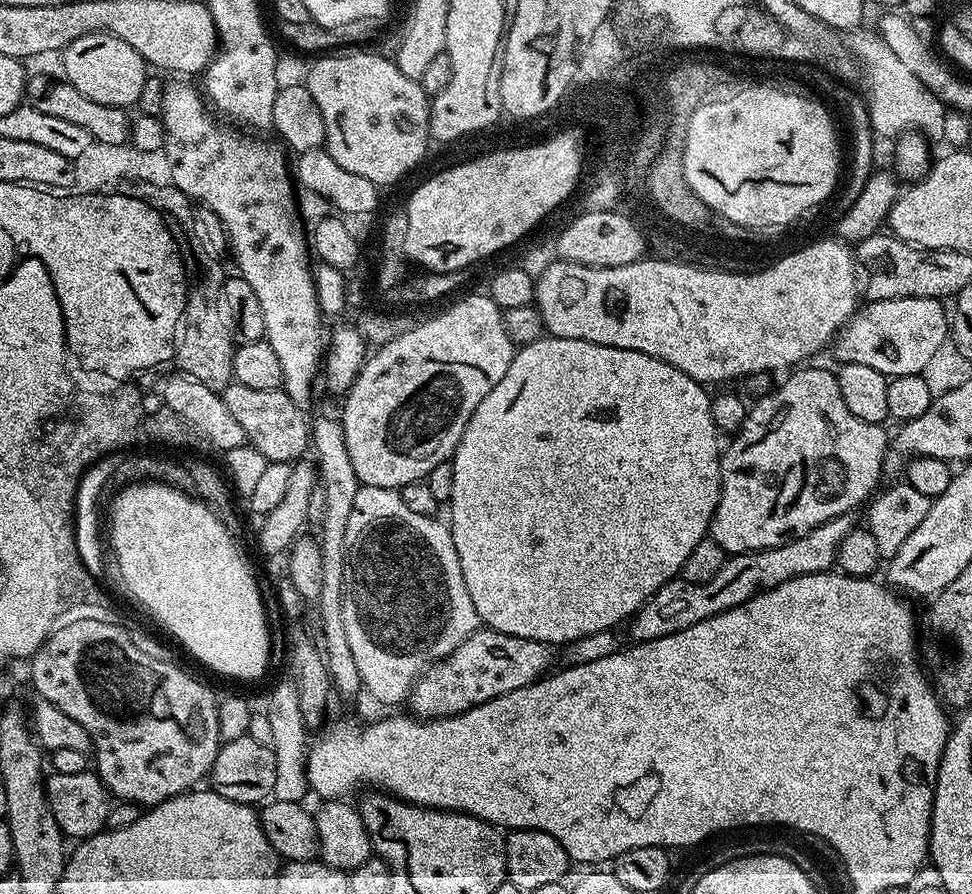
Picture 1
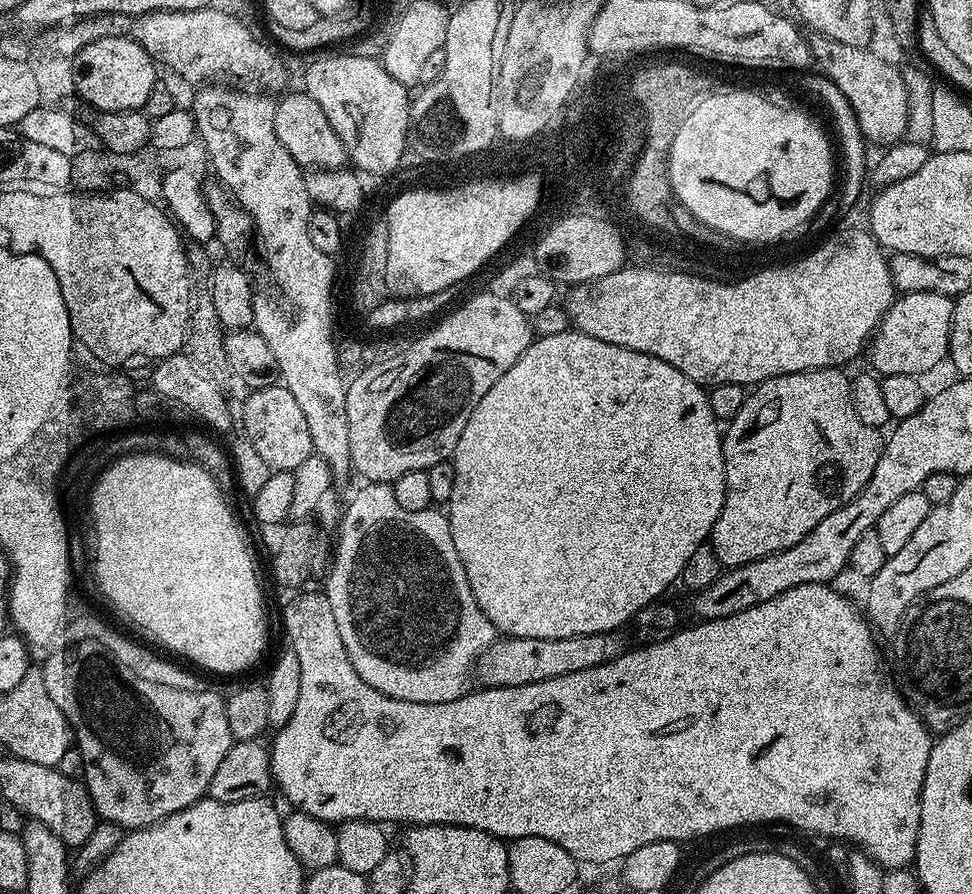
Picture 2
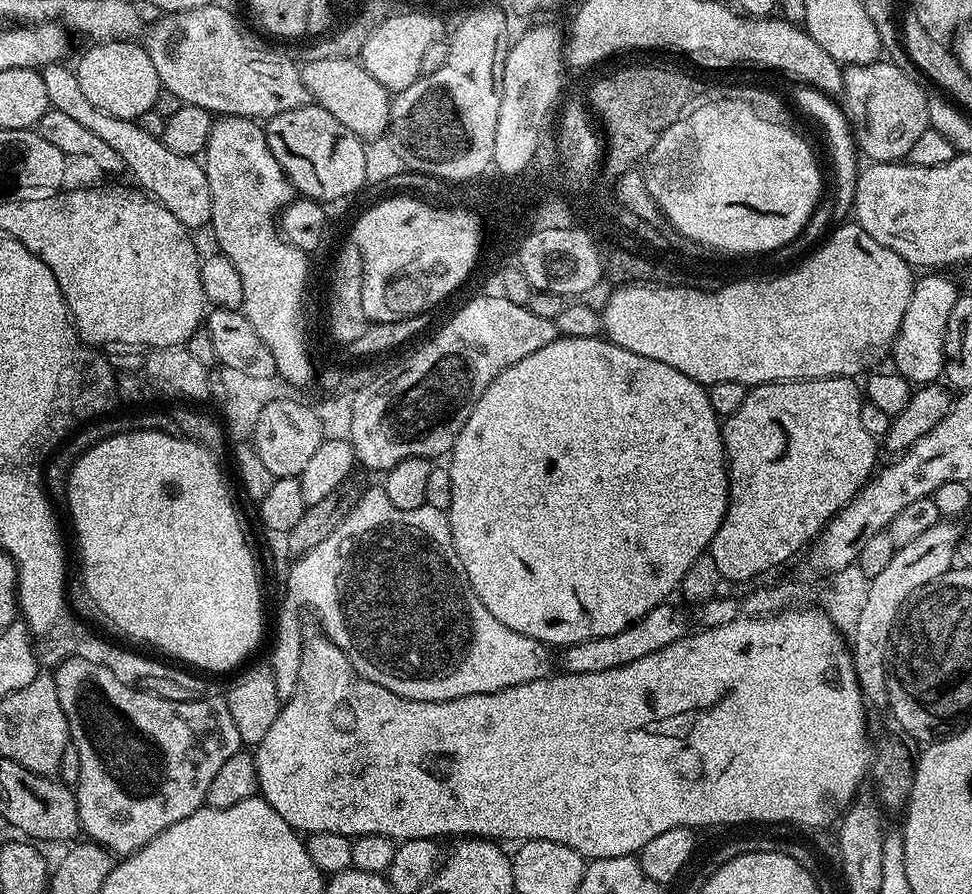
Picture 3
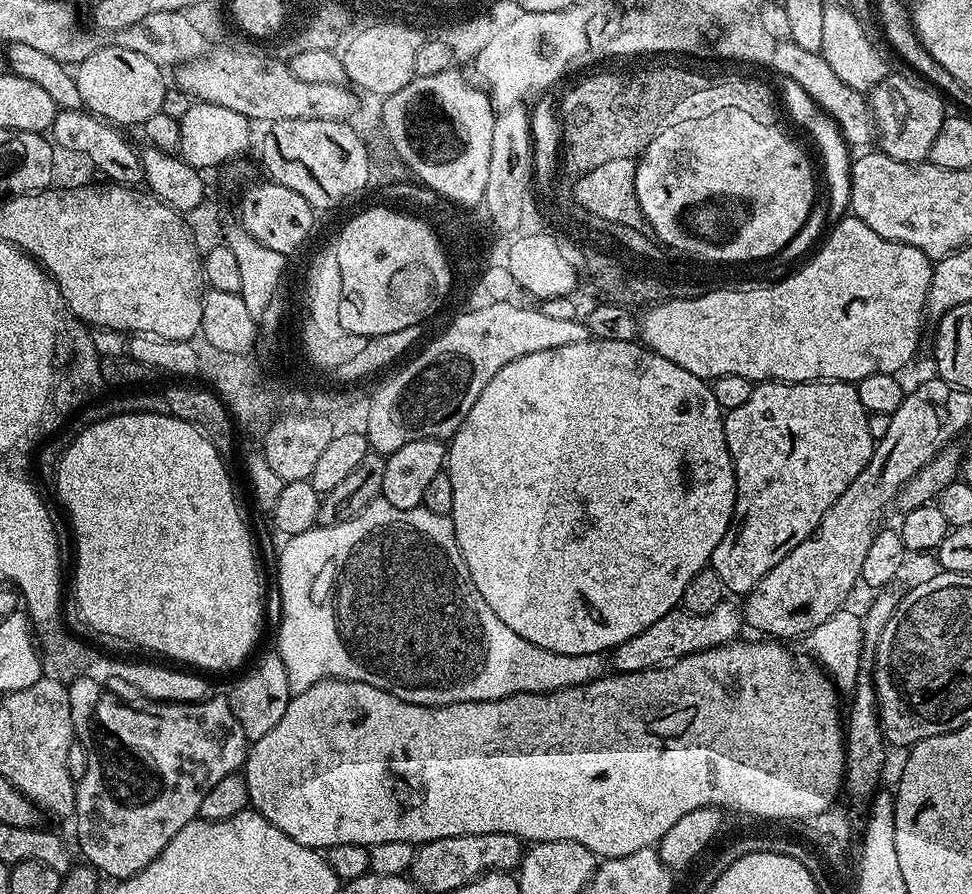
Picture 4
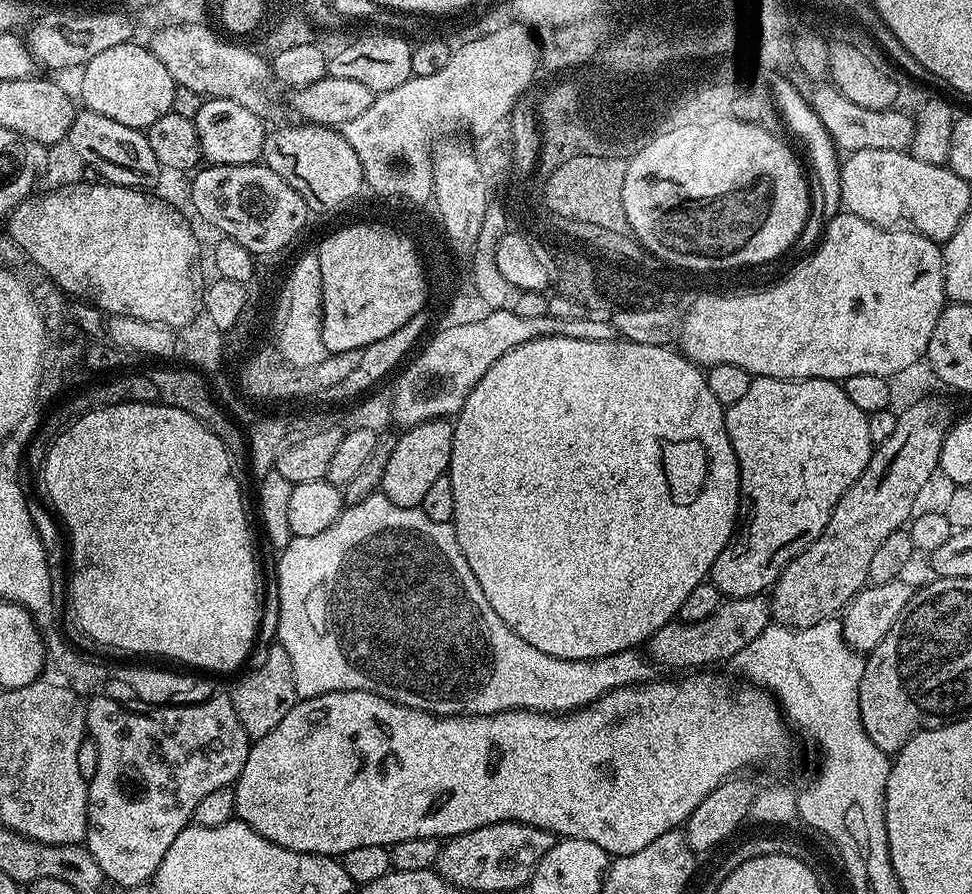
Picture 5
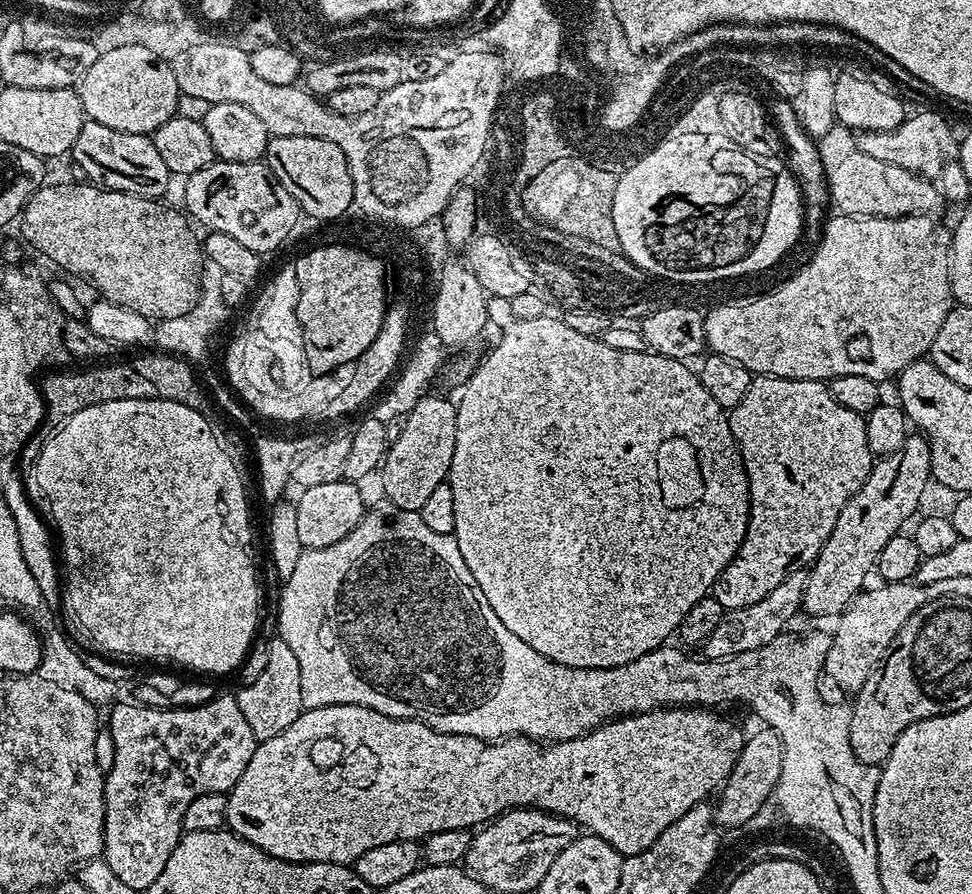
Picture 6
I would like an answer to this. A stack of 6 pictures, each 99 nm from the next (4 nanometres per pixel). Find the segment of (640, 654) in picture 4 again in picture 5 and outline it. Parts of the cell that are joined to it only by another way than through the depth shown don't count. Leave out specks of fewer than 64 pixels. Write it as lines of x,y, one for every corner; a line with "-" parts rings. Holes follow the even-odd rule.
763,595
728,598
718,606
718,610
714,610
714,614
710,614
710,618
702,618
702,622
686,624
677,618
662,626
646,641
647,655
657,665
684,668
680,670
704,670
709,666
720,666
716,664
723,660
724,663
731,662
738,650
746,650
746,646
750,646
750,642
754,642
754,638
758,638
769,623
770,604

